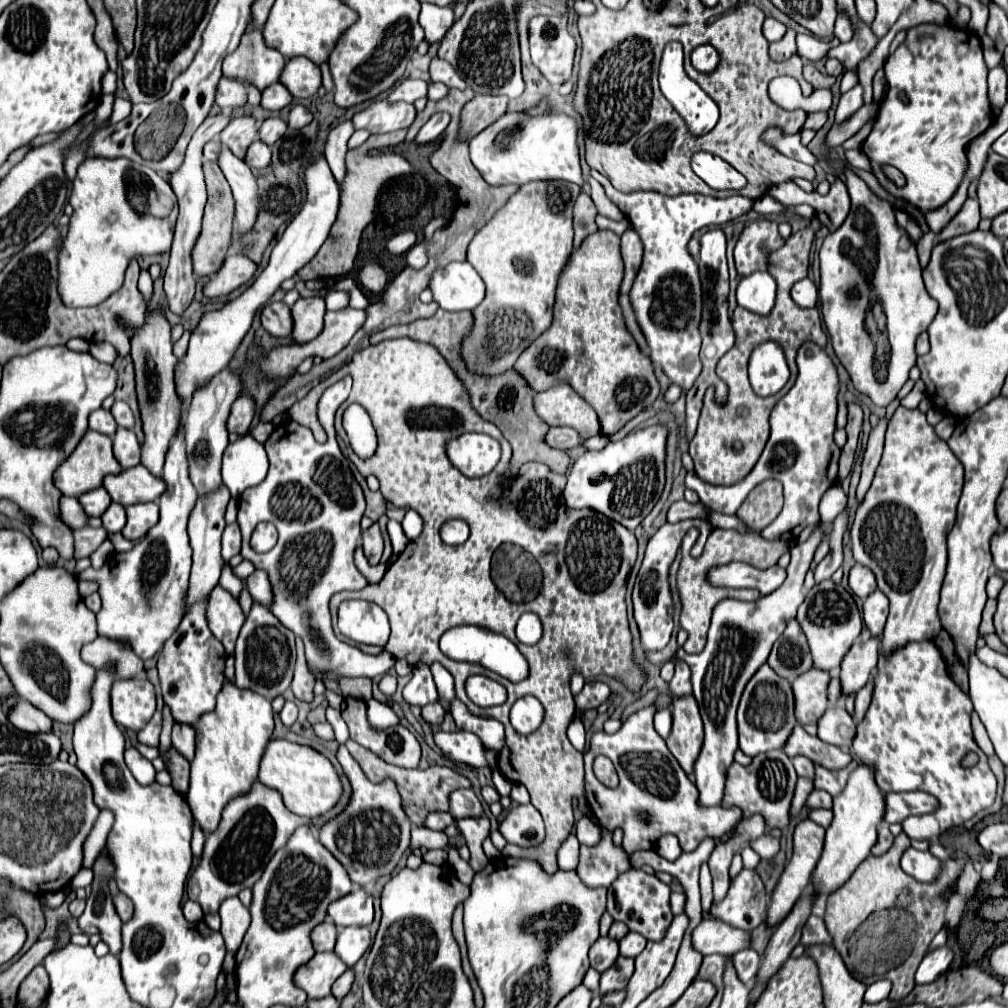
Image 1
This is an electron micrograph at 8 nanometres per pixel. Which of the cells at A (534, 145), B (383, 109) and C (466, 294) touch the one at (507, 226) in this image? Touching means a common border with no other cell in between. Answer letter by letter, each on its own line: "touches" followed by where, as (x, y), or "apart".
A: touches (553, 179)
B: apart
C: touches (481, 279)

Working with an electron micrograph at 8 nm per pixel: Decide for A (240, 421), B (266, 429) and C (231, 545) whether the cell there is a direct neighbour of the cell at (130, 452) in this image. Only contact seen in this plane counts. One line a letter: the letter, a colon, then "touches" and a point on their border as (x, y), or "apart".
A: apart
B: apart
C: apart

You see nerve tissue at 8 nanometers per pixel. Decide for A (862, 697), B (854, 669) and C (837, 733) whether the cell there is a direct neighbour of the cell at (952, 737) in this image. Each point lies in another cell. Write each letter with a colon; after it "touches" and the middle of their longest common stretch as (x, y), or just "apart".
A: touches (870, 700)
B: touches (876, 664)
C: touches (854, 737)

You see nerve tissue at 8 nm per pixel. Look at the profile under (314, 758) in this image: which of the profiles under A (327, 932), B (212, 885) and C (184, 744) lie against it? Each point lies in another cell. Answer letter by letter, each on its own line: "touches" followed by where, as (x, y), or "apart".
A: apart
B: touches (282, 799)
C: apart

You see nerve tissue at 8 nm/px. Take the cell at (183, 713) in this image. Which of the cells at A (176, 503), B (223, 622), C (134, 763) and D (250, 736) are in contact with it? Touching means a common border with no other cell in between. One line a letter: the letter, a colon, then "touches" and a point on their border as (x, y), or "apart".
A: touches (172, 633)
B: touches (211, 630)
C: apart
D: touches (214, 703)

